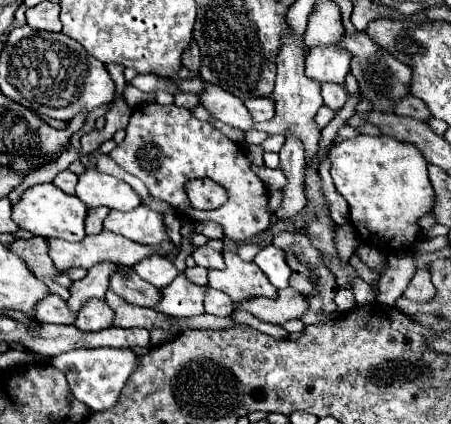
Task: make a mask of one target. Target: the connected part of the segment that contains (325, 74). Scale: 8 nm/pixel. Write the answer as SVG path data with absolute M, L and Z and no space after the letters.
M314 47L306 57L306 77L318 83L344 83L350 71L350 53L330 47Z

